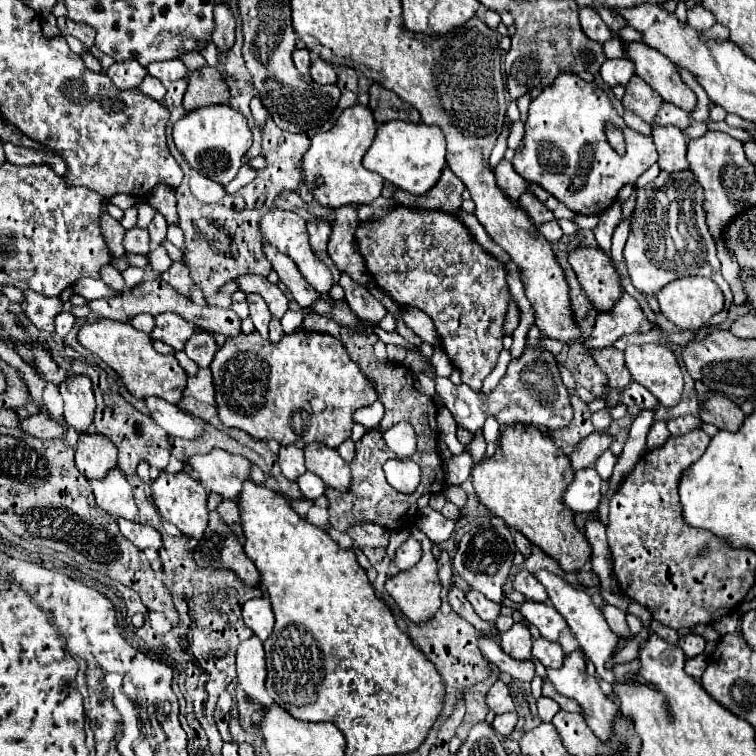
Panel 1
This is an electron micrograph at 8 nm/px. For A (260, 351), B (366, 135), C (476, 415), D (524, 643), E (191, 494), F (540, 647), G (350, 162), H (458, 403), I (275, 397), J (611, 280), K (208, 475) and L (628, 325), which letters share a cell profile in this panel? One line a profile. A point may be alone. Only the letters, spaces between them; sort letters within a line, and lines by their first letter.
A I
B G
C H
D
E
F
J
K
L

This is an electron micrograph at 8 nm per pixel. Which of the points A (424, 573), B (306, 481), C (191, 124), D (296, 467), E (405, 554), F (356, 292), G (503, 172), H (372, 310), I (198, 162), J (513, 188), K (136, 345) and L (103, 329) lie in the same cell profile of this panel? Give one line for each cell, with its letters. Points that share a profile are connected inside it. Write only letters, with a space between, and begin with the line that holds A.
A
B
C I
D
E
F H
G J
K L

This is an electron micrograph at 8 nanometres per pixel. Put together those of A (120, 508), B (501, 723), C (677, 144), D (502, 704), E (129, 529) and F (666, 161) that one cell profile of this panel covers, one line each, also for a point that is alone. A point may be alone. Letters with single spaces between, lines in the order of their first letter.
A
B
C F
D
E

